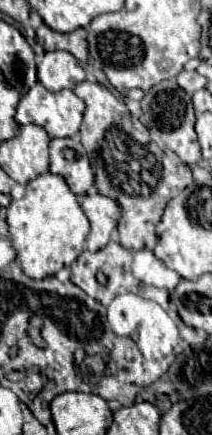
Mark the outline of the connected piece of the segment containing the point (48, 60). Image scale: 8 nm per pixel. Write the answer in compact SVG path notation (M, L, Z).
M57 50L43 56L41 64L37 66L37 78L51 92L57 92L61 88L73 90L75 84L85 80L85 70L73 54Z

